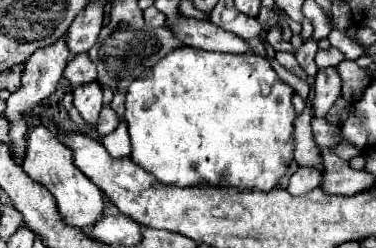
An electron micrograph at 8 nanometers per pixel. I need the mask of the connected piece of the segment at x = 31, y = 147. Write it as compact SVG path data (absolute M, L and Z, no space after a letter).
M36 127L32 129L32 133L28 135L28 147L26 147L26 157L22 161L24 171L38 183L42 183L56 199L58 209L62 219L68 225L74 227L90 227L90 223L96 223L102 217L102 209L104 209L104 195L102 191L98 191L98 187L94 187L94 183L90 183L90 179L86 179L86 175L82 175L82 171L78 171L72 159L72 151L62 145L50 131L48 127Z

